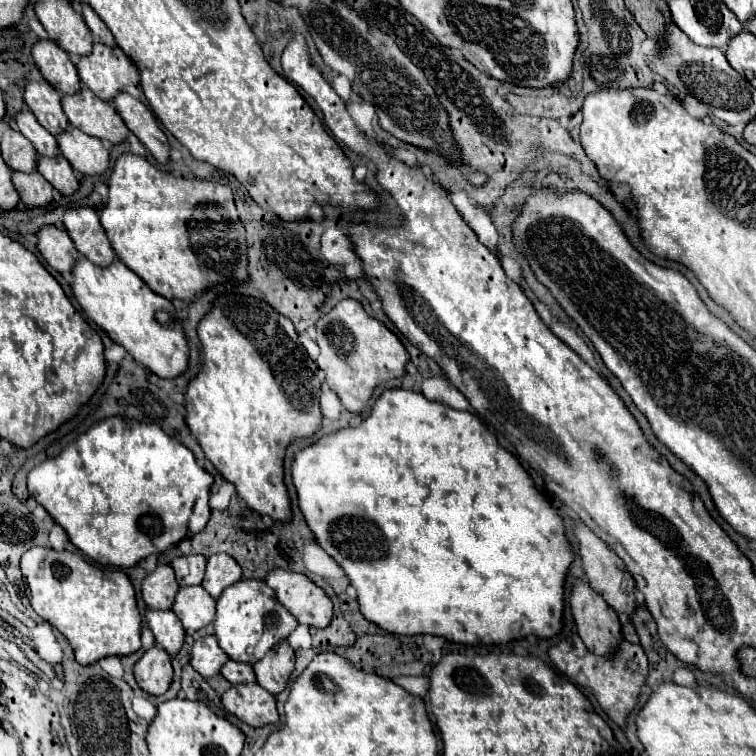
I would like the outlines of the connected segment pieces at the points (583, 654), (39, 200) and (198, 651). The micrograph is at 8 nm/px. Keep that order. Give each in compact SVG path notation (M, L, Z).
M572 634L564 642L560 642L558 646L552 646L548 650L548 656L550 656L552 664L562 674L568 676L568 680L572 680L578 688L582 688L584 692L592 694L598 700L600 708L608 714L608 718L612 722L616 722L620 728L626 728L628 714L636 708L640 690L648 678L648 660L646 660L646 654L640 646L632 646L628 640L624 640L624 642L620 642L618 652L612 658L606 658L606 656L592 654L582 644L580 636Z
M14 172L12 174L12 182L14 182L16 190L20 192L22 202L28 208L42 208L42 206L48 206L52 202L52 190L54 188L38 172L32 172L32 174Z
M204 636L196 640L192 648L192 668L204 678L214 678L220 674L220 668L228 660L228 654L218 646L216 636Z

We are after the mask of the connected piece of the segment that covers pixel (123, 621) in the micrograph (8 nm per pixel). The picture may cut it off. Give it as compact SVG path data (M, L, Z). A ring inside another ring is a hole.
M32 548L22 556L22 576L28 586L28 598L36 614L46 620L50 626L60 630L70 646L74 648L76 660L80 664L94 664L100 658L106 656L128 656L132 652L140 650L140 628L142 628L142 616L136 606L136 596L132 582L122 570L100 570L92 564L88 564L80 554L74 552L58 552L50 548Z

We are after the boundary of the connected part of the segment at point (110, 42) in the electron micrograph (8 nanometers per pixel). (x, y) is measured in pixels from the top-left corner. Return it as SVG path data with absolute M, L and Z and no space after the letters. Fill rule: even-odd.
M82 4L82 16L84 16L84 20L86 20L90 32L92 32L100 42L104 42L106 46L116 46L112 32L110 32L108 26L94 14L94 10L92 10L88 4Z

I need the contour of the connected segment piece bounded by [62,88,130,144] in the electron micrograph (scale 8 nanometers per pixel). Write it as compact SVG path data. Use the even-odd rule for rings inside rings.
M88 88L64 96L62 106L70 124L94 138L120 144L130 136L130 130L120 114L116 114L116 108L110 102L96 98Z

